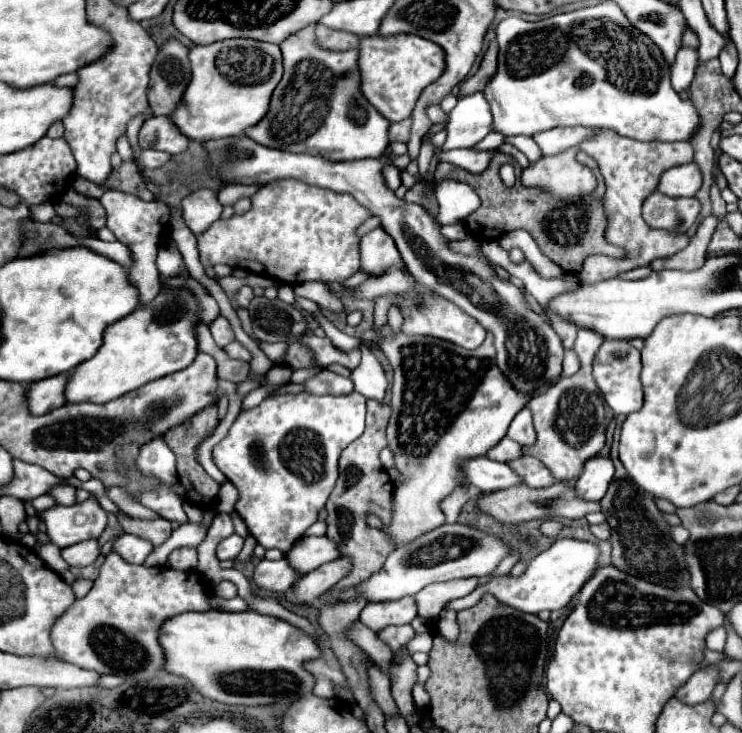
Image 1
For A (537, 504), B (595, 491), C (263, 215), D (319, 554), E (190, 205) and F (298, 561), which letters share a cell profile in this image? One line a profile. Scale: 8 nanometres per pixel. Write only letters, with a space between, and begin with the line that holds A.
A
B
C
D F
E

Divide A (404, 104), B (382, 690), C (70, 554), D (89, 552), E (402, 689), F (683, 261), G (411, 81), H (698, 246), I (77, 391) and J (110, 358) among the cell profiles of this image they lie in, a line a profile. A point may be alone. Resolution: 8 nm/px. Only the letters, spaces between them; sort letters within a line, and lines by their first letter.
A G
B
C D
E
F H
I J

